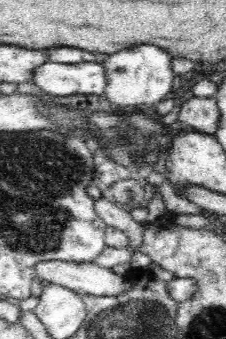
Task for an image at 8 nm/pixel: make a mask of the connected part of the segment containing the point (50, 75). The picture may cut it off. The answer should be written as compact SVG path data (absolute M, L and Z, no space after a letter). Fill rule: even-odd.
M43 62L30 69L30 82L48 96L102 94L106 77L100 62L67 65Z

